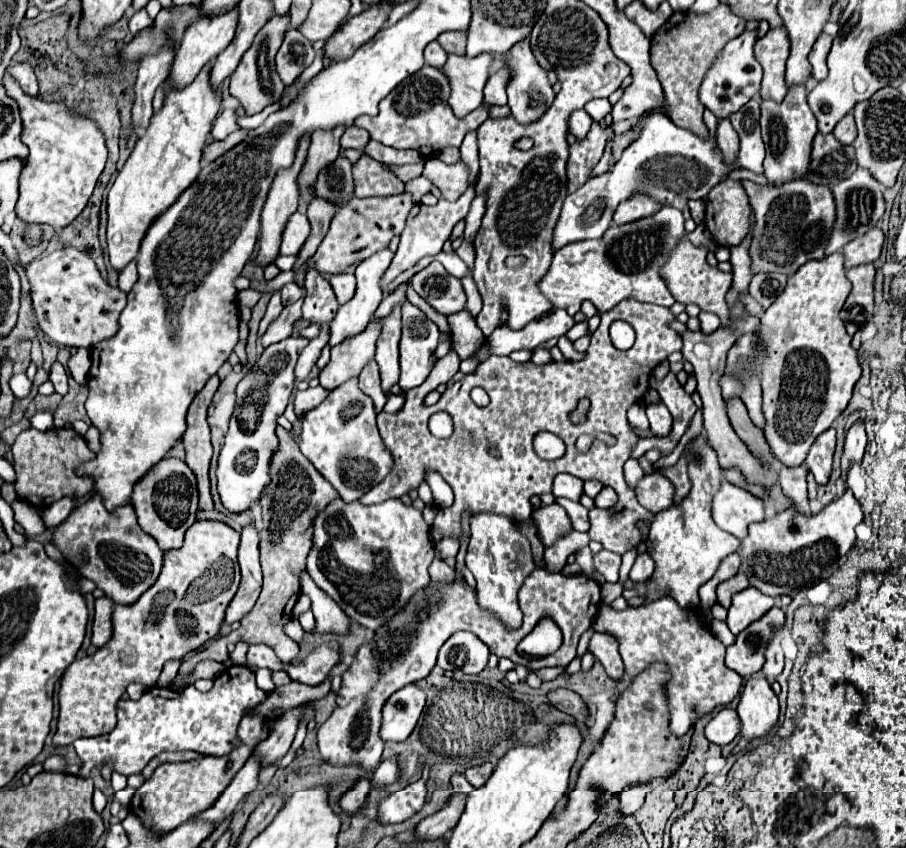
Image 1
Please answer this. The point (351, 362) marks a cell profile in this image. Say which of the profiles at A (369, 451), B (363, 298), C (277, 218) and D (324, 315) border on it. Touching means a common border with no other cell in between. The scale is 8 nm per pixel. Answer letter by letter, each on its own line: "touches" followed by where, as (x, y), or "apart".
A: touches (343, 382)
B: touches (352, 336)
C: apart
D: apart

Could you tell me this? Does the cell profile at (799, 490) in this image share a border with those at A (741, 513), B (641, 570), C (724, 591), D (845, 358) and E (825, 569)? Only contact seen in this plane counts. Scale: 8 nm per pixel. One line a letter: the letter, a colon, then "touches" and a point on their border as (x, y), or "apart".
A: apart
B: apart
C: apart
D: touches (791, 466)
E: touches (800, 513)

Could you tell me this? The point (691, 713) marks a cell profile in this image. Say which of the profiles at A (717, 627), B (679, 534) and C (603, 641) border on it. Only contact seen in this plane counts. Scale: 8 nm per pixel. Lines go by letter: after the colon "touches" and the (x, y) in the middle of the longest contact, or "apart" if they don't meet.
A: touches (716, 637)
B: touches (673, 599)
C: touches (617, 643)

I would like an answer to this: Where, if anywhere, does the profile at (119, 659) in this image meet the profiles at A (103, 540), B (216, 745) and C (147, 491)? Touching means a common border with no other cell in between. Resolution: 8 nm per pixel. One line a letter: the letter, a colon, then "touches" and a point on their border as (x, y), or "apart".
A: touches (147, 588)
B: touches (104, 733)
C: touches (182, 541)

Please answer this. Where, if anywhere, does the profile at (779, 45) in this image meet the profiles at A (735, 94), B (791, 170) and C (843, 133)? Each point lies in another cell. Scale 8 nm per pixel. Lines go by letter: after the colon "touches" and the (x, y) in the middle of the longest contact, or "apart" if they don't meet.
A: touches (760, 66)
B: touches (775, 100)
C: apart

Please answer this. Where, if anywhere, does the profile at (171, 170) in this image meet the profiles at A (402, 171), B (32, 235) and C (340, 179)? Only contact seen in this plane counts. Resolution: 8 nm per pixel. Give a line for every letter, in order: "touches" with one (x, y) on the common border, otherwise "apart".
A: apart
B: apart
C: apart

